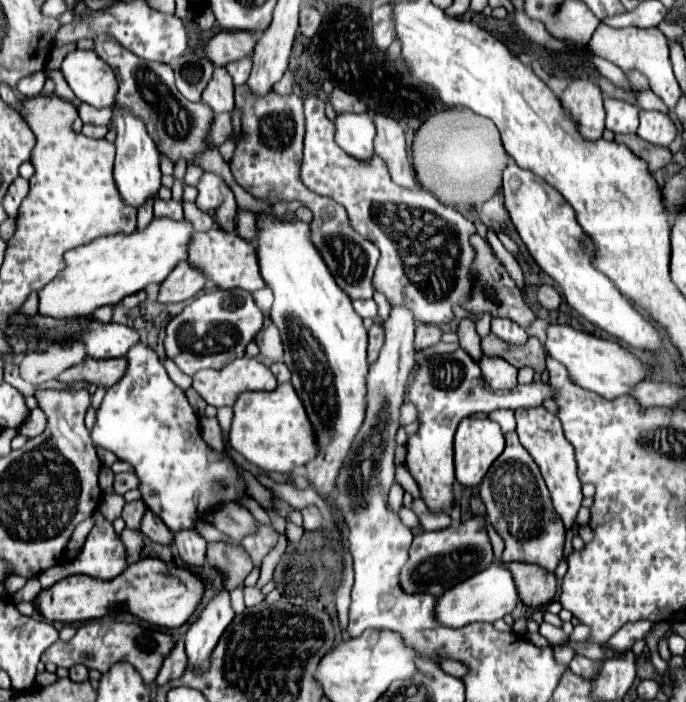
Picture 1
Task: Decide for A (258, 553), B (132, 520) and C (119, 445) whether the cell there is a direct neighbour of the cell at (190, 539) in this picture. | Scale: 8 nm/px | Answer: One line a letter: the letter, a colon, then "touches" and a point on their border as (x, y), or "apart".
A: apart
B: apart
C: touches (183, 529)

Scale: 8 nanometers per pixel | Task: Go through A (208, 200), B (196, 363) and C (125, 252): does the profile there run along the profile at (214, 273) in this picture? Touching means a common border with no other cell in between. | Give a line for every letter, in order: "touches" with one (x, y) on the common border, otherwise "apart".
A: touches (224, 229)
B: touches (233, 288)
C: touches (189, 244)

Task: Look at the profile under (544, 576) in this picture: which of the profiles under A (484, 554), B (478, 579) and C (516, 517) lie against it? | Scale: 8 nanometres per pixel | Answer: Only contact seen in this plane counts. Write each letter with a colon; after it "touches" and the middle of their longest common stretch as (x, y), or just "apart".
A: apart
B: touches (515, 581)
C: touches (532, 563)

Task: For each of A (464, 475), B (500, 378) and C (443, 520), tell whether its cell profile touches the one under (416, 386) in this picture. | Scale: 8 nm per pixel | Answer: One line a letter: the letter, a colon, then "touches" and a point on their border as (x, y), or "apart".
A: touches (453, 447)
B: touches (489, 386)
C: touches (430, 507)

